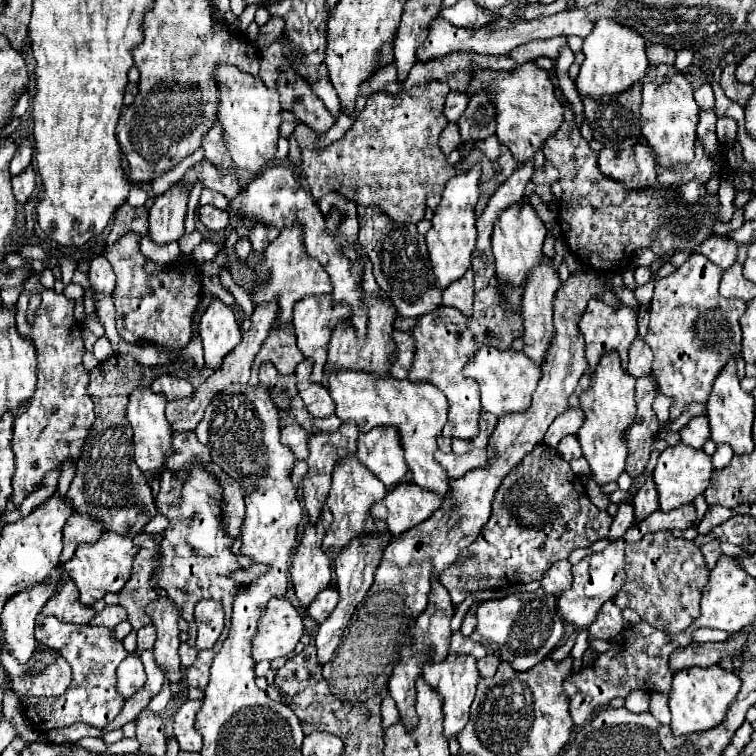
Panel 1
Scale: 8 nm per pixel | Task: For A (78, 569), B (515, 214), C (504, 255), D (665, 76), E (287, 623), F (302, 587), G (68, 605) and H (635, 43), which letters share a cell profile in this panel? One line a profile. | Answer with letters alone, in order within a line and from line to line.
A
B C
D
E
F
G
H

